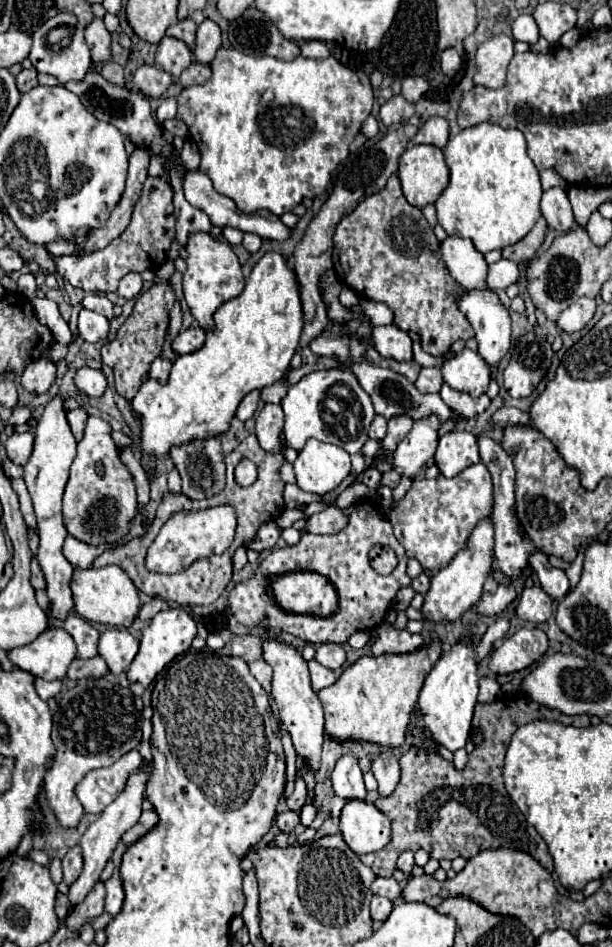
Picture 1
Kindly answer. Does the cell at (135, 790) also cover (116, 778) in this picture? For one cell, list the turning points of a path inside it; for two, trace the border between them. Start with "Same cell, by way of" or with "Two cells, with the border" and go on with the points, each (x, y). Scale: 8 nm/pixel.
Two cells, with the border (100, 815), (123, 792), (128, 779), (133, 774), (136, 774), (136, 771), (139, 771), (142, 763), (144, 763)

